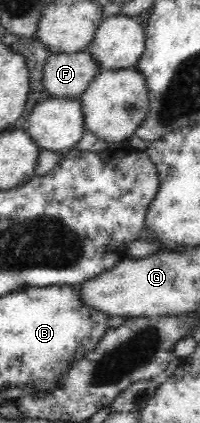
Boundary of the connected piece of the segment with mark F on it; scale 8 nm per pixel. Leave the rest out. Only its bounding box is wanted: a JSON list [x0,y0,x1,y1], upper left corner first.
[42,50,99,96]

